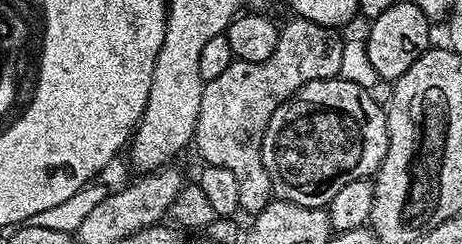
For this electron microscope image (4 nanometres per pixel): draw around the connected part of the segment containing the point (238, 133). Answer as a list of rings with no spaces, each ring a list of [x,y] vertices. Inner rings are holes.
[[[292,16],[292,21],[282,22],[279,25],[279,42],[277,51],[265,59],[265,63],[245,63],[234,60],[229,67],[225,67],[222,75],[217,79],[206,82],[201,95],[200,113],[196,119],[194,133],[194,148],[199,148],[199,153],[206,164],[226,167],[237,179],[237,188],[241,194],[240,210],[245,214],[259,213],[273,200],[269,171],[265,171],[265,163],[261,159],[261,143],[263,132],[273,115],[273,111],[285,99],[292,97],[305,83],[313,83],[321,79],[339,76],[341,71],[341,53],[344,38],[339,38],[339,33],[334,28],[327,28],[311,22],[303,17]]]

